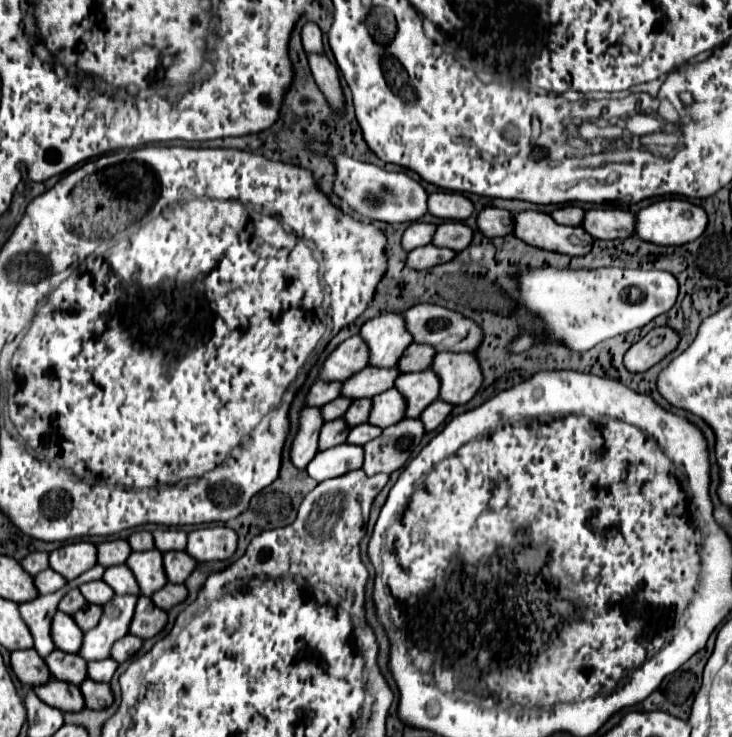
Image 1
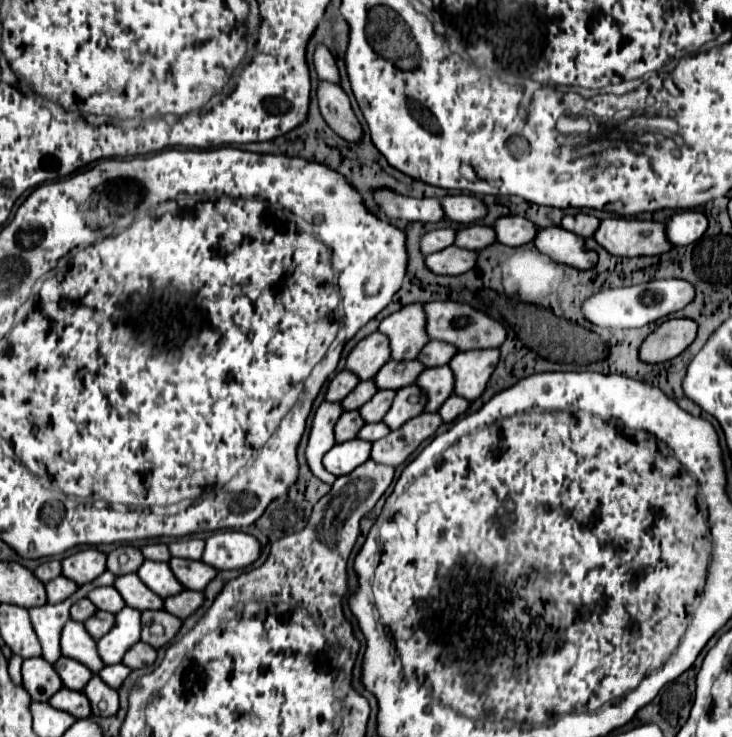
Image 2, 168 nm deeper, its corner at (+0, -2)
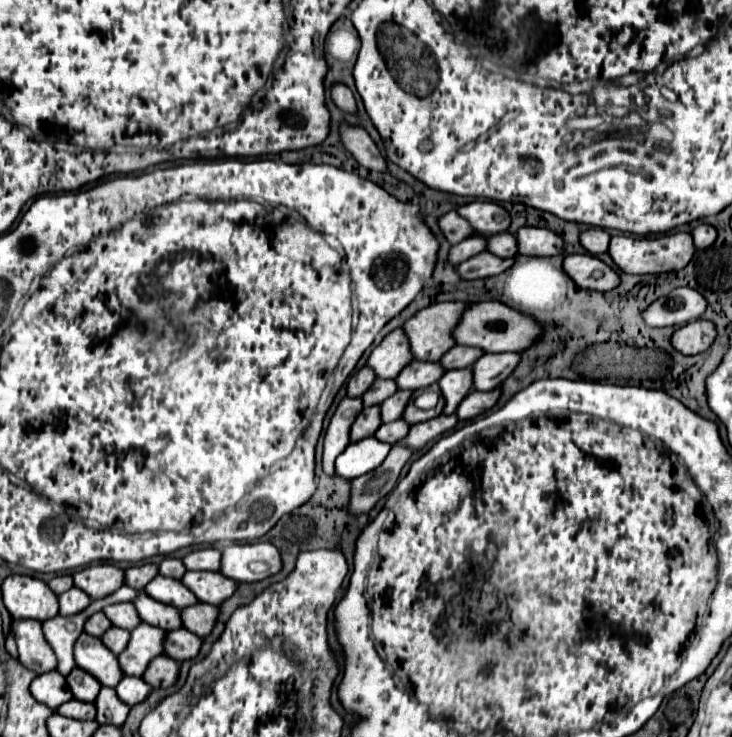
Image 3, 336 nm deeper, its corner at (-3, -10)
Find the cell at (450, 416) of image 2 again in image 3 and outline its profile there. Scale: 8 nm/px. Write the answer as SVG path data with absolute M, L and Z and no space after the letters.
M500 388L498 390L492 390L492 392L478 392L478 390L472 390L464 400L462 404L458 406L456 414L460 420L472 420L476 416L480 416L482 412L488 412L500 398Z

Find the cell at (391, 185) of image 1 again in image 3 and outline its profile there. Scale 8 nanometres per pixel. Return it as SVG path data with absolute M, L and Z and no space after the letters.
M452 210L440 218L440 228L450 244L458 244L458 242L462 242L462 238L474 236L474 232L476 232L476 230L472 230L472 224L468 220L464 220L464 218L460 218L460 214L456 214L456 210Z

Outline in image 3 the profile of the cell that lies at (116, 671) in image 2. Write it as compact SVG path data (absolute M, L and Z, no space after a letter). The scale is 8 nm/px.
M124 676L122 682L116 686L116 692L122 702L128 706L136 706L136 702L144 702L148 694L152 692L152 686L148 686L142 678L136 676Z

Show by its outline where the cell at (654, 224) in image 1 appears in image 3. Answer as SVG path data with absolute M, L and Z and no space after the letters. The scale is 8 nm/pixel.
M700 224L692 230L692 236L694 236L696 248L708 248L716 240L716 228L708 226L708 224Z

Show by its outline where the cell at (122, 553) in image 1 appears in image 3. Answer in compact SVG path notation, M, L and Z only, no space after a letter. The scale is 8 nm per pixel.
M142 564L126 570L126 586L132 586L134 590L144 590L144 586L158 576L158 564Z

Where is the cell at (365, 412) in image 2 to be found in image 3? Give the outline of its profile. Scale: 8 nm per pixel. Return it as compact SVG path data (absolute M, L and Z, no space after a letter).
M398 390L390 398L386 398L382 402L382 422L392 422L392 420L402 418L402 412L404 412L410 396L412 396L412 390Z

